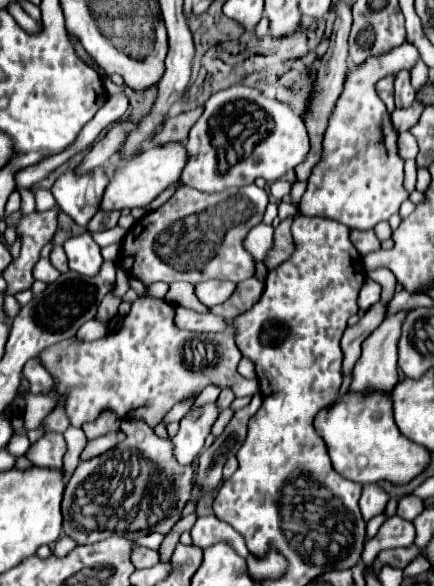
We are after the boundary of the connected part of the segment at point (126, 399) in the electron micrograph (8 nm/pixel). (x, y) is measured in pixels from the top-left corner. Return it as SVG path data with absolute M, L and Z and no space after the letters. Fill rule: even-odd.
M136 299L118 333L90 343L72 337L56 347L48 347L40 359L42 365L56 377L52 399L60 399L62 393L68 393L66 409L74 427L94 421L102 409L112 409L122 419L142 419L150 427L156 427L178 401L202 391L210 383L232 387L236 397L246 397L260 391L258 381L248 381L238 375L236 367L242 355L234 339L227 331L201 336L188 334L188 331L174 325L174 307L164 299ZM198 338L216 343L219 358L217 363L208 363L206 359L200 363L190 361L186 367L194 371L188 371L184 367L183 346L187 341Z

